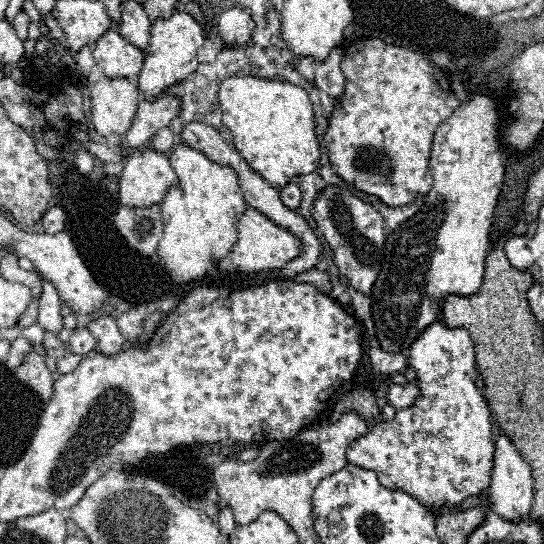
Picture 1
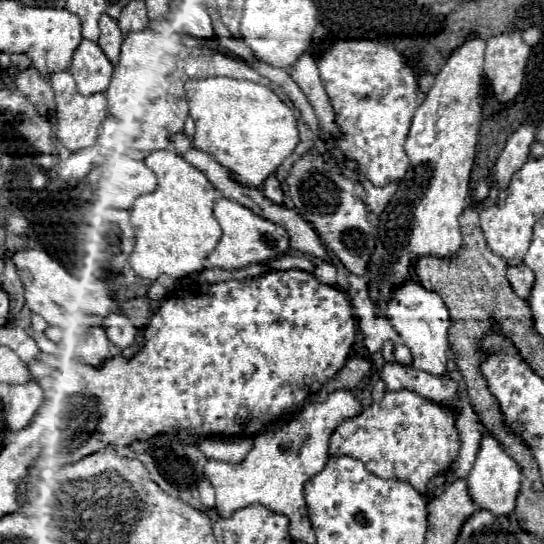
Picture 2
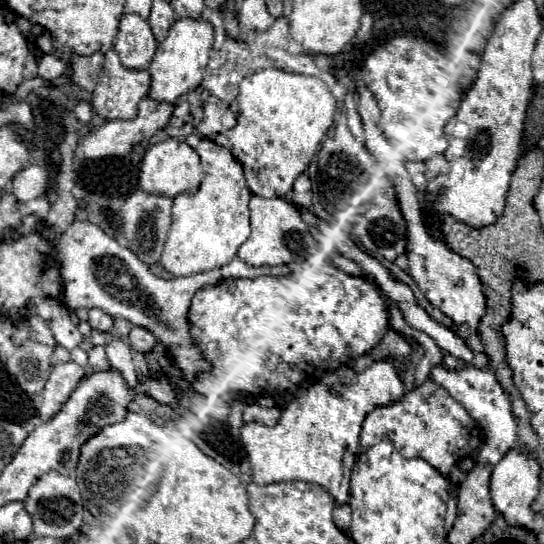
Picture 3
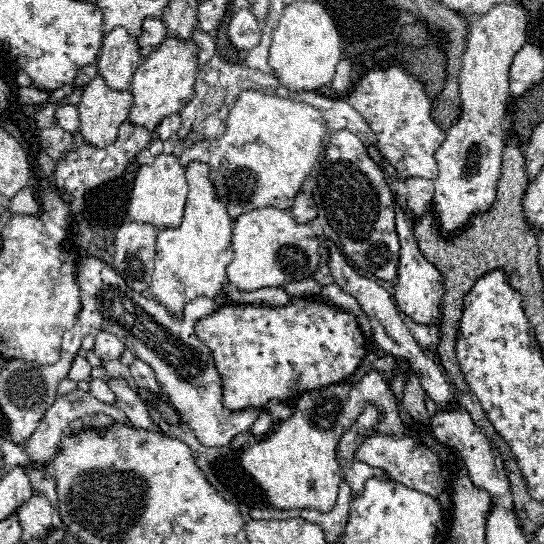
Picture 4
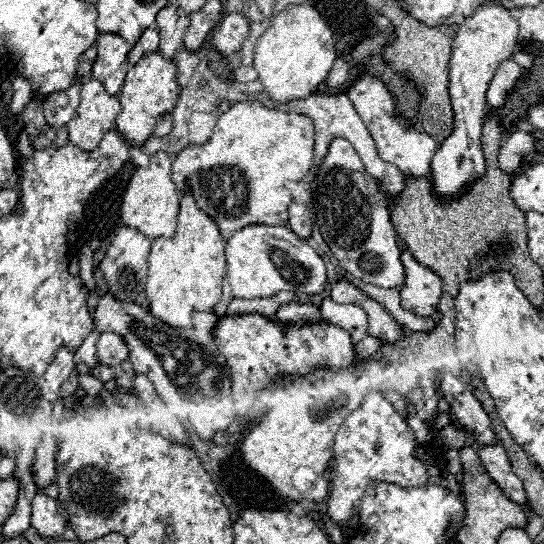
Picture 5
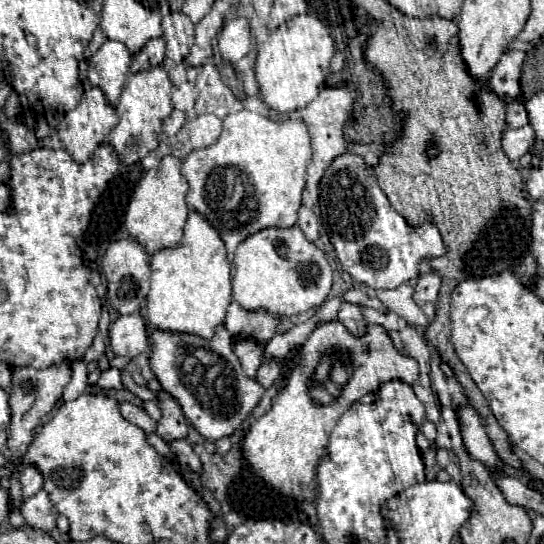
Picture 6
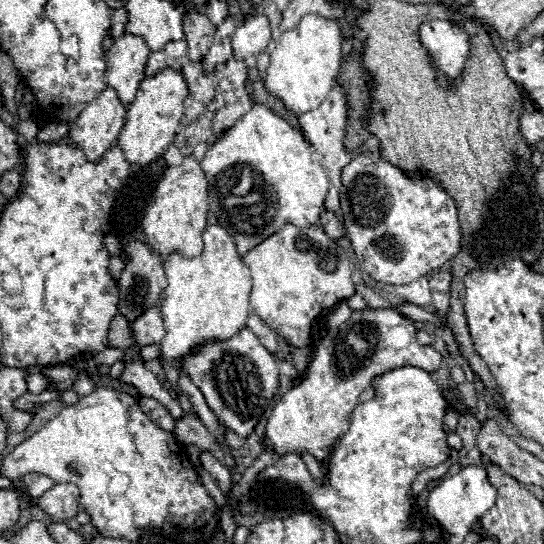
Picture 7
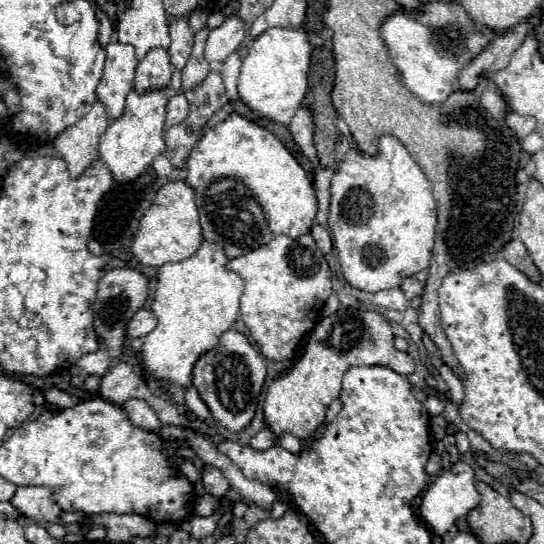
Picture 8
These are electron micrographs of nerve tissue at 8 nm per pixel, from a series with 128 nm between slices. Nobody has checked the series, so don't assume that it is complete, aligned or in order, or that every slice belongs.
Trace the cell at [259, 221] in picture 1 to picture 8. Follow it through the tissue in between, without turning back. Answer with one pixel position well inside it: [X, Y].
[286, 284]

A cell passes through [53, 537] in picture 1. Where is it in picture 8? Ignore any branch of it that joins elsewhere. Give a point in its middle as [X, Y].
[35, 502]

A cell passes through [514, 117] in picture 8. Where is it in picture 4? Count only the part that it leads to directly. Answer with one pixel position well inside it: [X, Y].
[542, 141]

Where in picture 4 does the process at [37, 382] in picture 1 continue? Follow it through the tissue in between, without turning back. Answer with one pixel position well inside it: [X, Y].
[43, 448]

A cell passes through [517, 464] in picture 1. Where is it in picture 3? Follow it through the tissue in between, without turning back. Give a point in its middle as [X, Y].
[516, 478]

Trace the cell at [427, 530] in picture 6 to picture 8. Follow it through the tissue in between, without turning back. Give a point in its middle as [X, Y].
[454, 495]

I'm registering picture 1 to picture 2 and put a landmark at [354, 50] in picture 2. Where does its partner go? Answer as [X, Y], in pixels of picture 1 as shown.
[380, 56]

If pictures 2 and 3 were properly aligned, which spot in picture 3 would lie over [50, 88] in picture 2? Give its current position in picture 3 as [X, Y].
[93, 56]

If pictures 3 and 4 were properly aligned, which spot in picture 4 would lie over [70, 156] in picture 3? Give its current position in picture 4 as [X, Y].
[67, 179]

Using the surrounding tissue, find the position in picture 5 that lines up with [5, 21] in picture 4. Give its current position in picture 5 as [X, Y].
[5, 17]

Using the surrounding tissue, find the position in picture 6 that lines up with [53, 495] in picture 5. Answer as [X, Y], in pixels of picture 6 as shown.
[45, 495]

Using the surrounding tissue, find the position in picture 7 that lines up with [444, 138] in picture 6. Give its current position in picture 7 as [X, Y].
[461, 133]

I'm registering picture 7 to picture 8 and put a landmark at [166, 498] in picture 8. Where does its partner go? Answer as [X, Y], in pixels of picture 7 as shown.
[183, 503]

